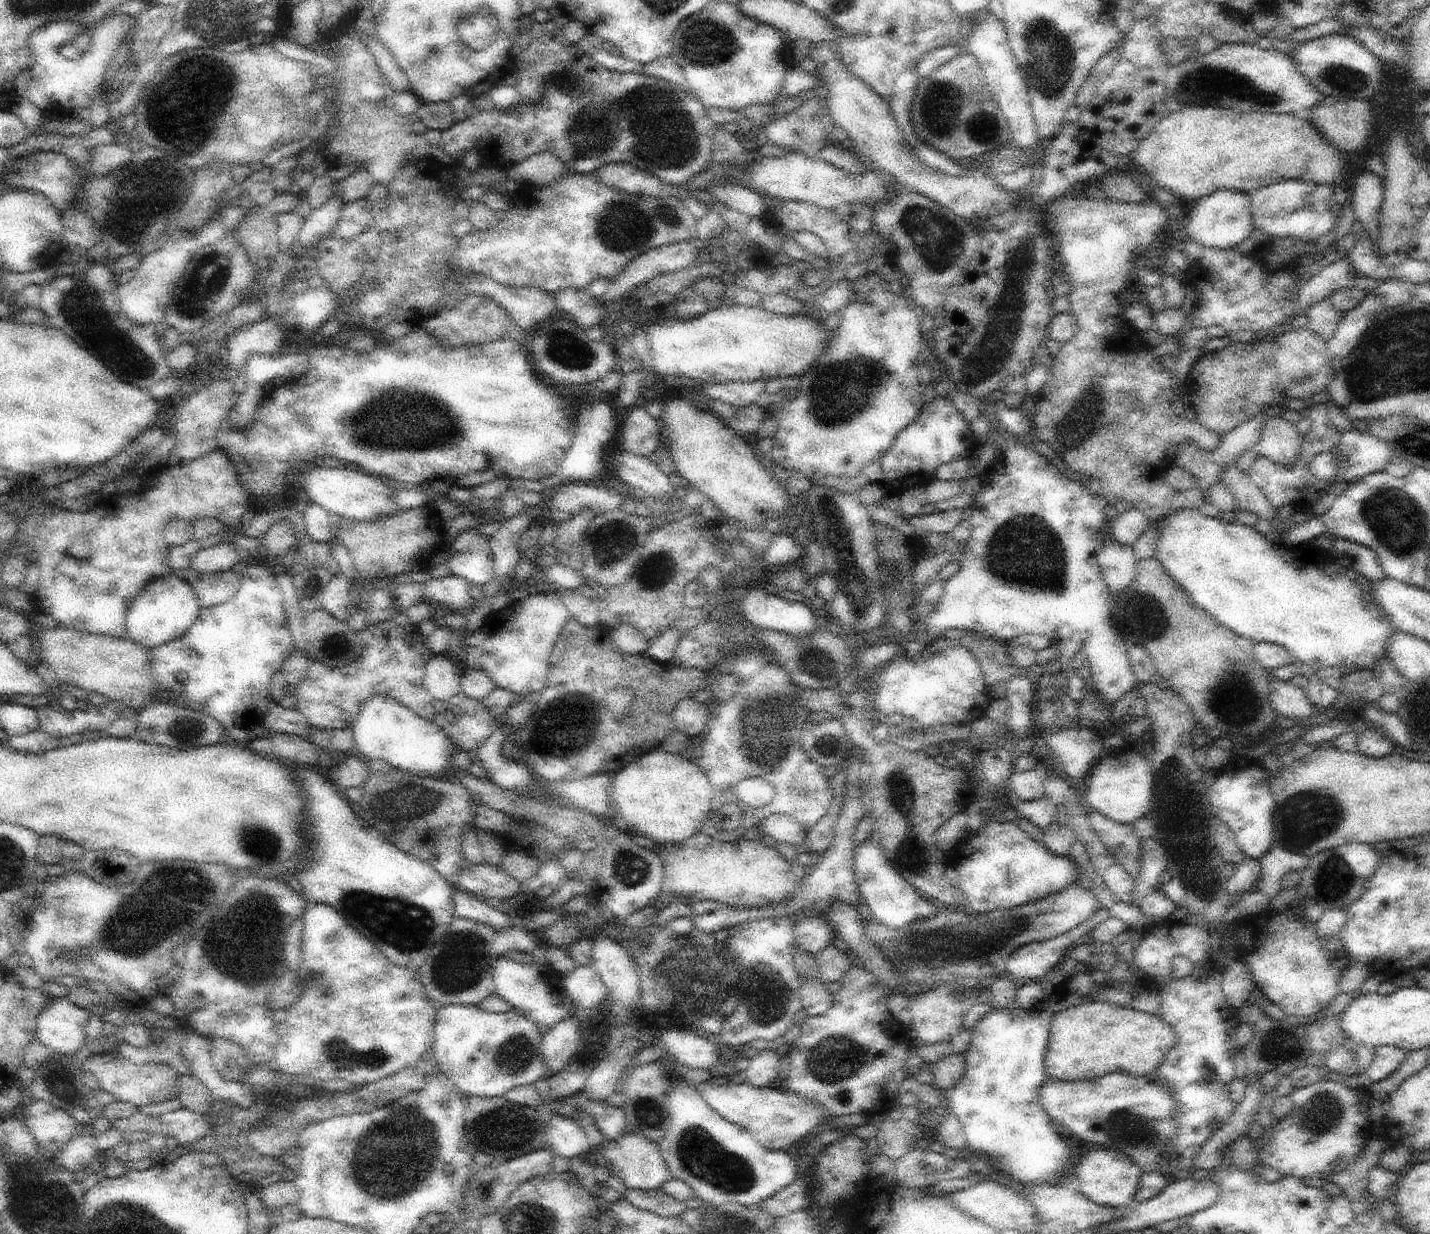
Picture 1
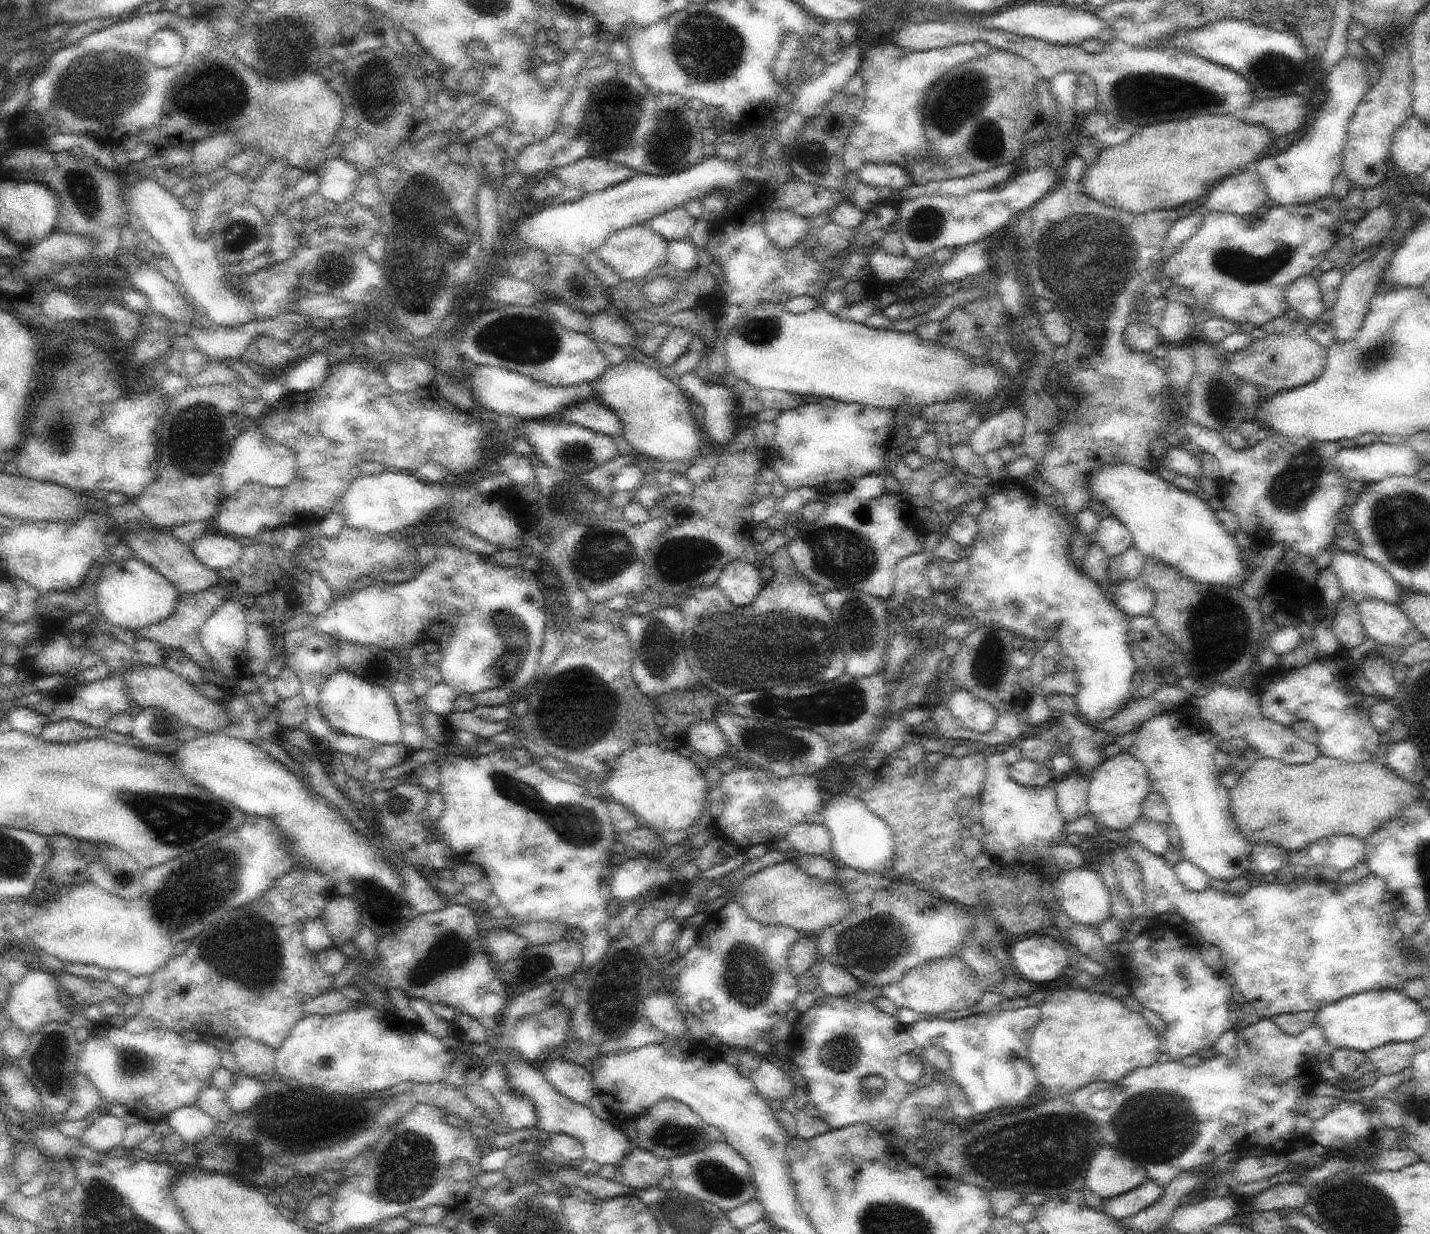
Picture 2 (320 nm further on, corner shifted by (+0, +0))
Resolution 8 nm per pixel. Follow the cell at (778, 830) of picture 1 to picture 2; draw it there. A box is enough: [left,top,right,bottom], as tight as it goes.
[787,823,833,855]

